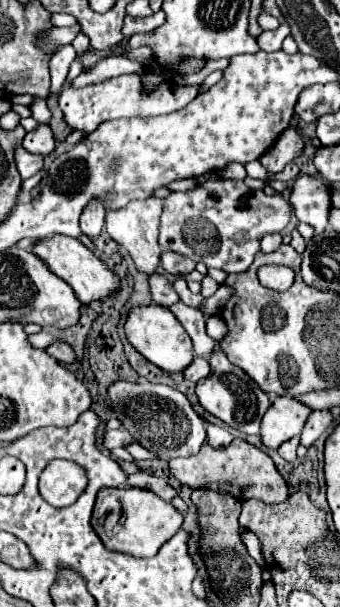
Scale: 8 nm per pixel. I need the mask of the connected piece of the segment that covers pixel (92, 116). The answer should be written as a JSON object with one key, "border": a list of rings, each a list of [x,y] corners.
{"border":[[[118,75],[116,79],[108,79],[104,83],[88,85],[88,87],[82,87],[82,89],[72,89],[70,85],[62,87],[60,93],[58,93],[58,105],[64,113],[66,123],[72,129],[82,129],[82,131],[92,133],[94,129],[98,129],[100,123],[104,123],[108,119],[156,117],[156,115],[166,115],[166,113],[180,111],[196,95],[198,95],[198,87],[180,87],[180,85],[174,85],[174,83],[164,83],[154,93],[144,95],[140,75]]]}

